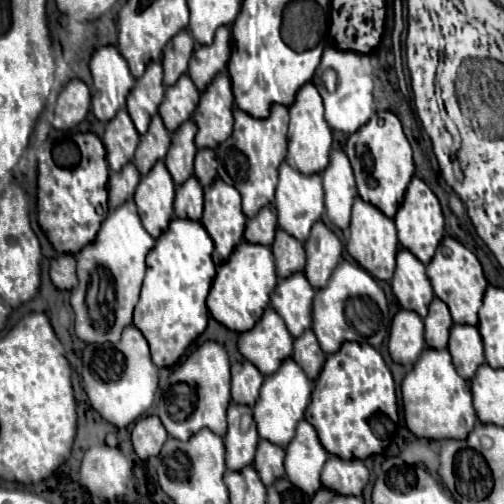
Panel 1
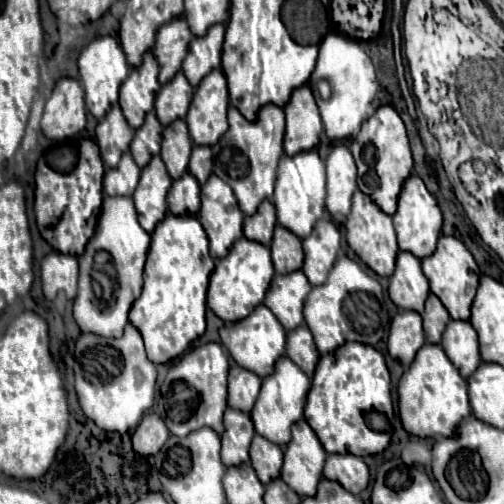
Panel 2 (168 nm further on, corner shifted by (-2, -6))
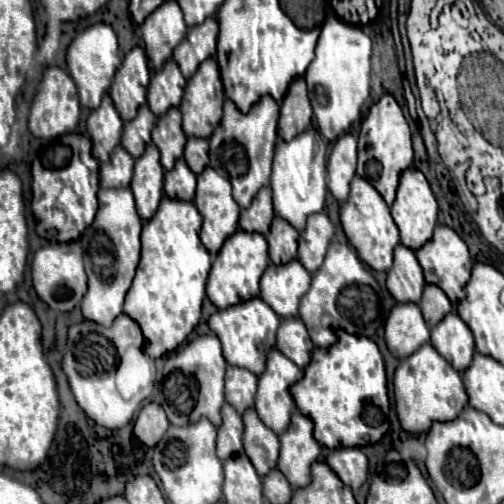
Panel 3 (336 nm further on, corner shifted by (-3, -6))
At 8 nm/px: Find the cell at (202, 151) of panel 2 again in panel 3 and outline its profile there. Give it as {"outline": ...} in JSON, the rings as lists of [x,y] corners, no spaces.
{"outline":[[[188,138],[182,158],[186,160],[186,164],[190,166],[190,170],[194,174],[200,174],[208,164],[208,140],[204,140],[204,138]]]}

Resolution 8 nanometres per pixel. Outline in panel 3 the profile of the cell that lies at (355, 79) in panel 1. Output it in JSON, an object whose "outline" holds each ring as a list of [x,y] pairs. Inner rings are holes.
{"outline":[[[336,16],[326,18],[322,34],[316,44],[316,58],[310,62],[304,78],[310,88],[314,118],[320,132],[328,140],[336,140],[340,134],[348,132],[352,122],[360,118],[360,108],[370,96],[370,54],[372,40],[360,26],[350,26]],[[320,84],[326,90],[328,104],[320,106],[314,96],[314,86]]]}

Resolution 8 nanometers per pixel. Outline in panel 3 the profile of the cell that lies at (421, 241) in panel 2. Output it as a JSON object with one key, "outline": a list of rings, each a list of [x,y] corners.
{"outline":[[[410,168],[402,172],[400,186],[396,190],[396,200],[392,204],[392,218],[400,230],[400,242],[404,246],[418,250],[424,242],[432,238],[432,232],[436,228],[436,218],[438,218],[438,204],[436,204],[436,198],[430,190],[426,176],[420,170]]]}

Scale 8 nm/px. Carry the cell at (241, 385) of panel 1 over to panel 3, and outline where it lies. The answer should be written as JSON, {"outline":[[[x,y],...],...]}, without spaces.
{"outline":[[[240,366],[226,368],[226,402],[234,406],[238,414],[244,414],[246,408],[254,406],[258,376]]]}

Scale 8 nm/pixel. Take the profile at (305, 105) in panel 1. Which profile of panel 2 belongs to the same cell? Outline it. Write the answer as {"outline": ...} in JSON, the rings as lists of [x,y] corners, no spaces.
{"outline":[[[301,86],[293,92],[285,106],[285,116],[285,154],[297,154],[297,150],[313,150],[319,146],[323,124],[309,86]]]}

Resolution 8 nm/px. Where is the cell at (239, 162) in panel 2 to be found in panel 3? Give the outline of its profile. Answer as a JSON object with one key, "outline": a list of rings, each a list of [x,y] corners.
{"outline":[[[262,96],[248,114],[242,114],[234,102],[224,102],[222,122],[214,128],[214,134],[208,138],[210,142],[210,166],[218,174],[226,174],[232,184],[232,196],[240,208],[250,206],[254,194],[270,182],[270,168],[274,146],[278,140],[278,104],[270,96]]]}

